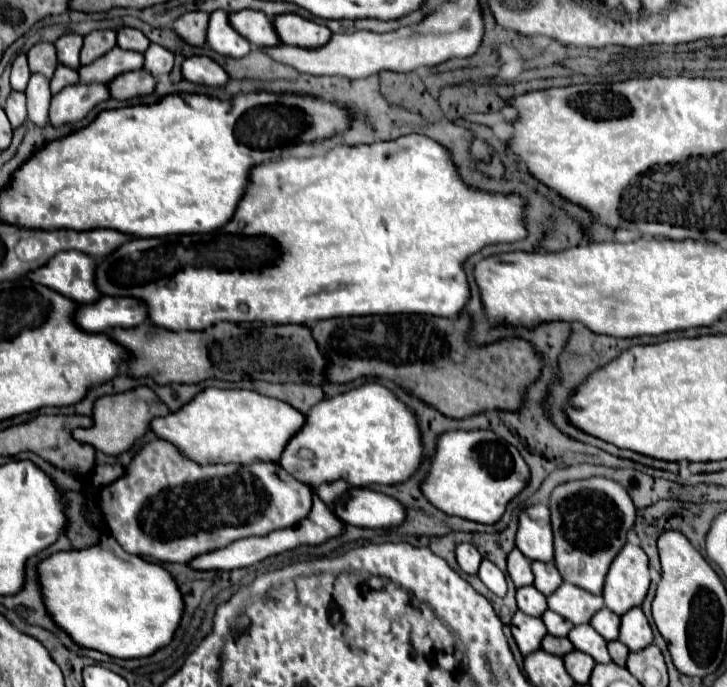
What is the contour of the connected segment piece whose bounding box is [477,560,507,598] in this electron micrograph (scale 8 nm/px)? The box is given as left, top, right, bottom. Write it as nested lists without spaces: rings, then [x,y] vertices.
[[[483,560],[477,576],[483,580],[483,584],[485,584],[493,594],[497,594],[497,596],[501,596],[501,598],[507,594],[505,576],[503,576],[503,572],[501,572],[493,562]]]

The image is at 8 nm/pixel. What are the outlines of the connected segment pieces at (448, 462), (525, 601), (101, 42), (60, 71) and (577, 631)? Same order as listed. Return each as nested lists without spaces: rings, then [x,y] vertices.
[[[455,430],[439,436],[431,470],[421,484],[427,500],[445,514],[481,524],[495,524],[507,504],[527,488],[529,468],[519,450],[489,430]]]
[[[535,586],[517,588],[517,606],[527,616],[541,616],[547,610],[547,598]]]
[[[99,30],[89,32],[85,36],[83,48],[81,48],[81,64],[91,64],[93,60],[101,58],[105,52],[109,52],[115,46],[115,32],[113,30]]]
[[[57,66],[55,76],[51,78],[51,94],[57,94],[57,92],[61,92],[65,86],[71,86],[71,84],[77,84],[77,82],[79,82],[77,70],[67,68],[67,66]]]
[[[583,624],[583,626],[575,626],[569,632],[569,640],[573,642],[573,646],[589,656],[593,656],[597,662],[601,664],[609,664],[611,656],[607,652],[607,642],[601,634],[597,634],[593,630],[591,624]]]

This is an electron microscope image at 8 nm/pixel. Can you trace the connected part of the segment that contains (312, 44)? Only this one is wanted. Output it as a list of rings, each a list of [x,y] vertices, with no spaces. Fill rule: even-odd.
[[[279,14],[273,18],[275,32],[283,44],[301,48],[319,48],[331,38],[331,30],[301,18],[299,14]]]

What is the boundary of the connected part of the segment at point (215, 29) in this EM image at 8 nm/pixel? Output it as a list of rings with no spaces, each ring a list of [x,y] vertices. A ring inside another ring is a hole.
[[[215,10],[211,14],[207,26],[207,44],[215,52],[231,58],[243,58],[251,52],[251,44],[231,28],[227,12],[223,10]]]

